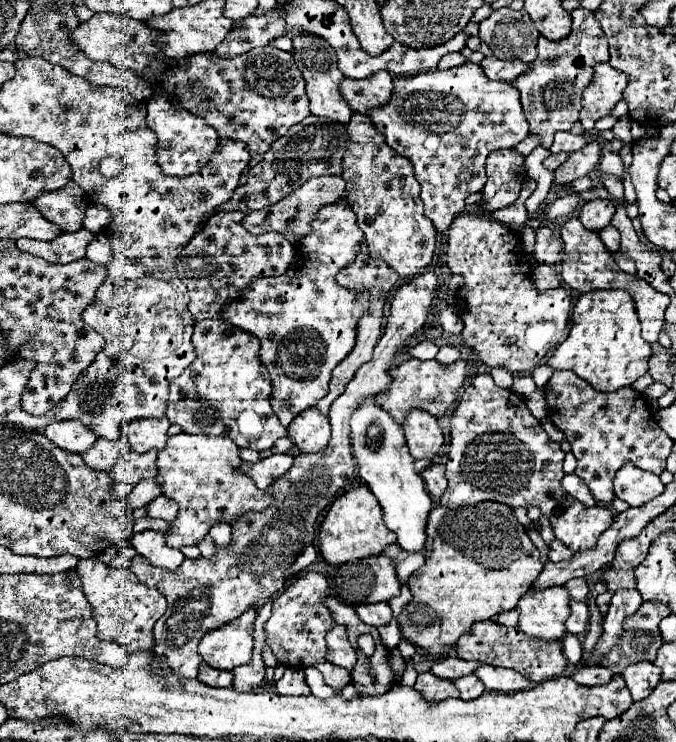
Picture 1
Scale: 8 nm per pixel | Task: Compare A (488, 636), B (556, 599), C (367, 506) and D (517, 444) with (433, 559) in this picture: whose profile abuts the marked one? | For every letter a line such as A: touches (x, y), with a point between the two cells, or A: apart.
A: touches (471, 627)
B: touches (521, 597)
C: apart
D: touches (478, 502)

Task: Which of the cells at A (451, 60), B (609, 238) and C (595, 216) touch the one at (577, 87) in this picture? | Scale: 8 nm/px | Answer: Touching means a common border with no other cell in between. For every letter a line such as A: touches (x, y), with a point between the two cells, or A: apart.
A: apart
B: apart
C: apart

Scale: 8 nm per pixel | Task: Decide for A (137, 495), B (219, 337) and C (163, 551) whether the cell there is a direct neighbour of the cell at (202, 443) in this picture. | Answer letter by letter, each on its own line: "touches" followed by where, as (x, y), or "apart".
A: touches (158, 484)
B: touches (213, 435)
C: touches (167, 543)

